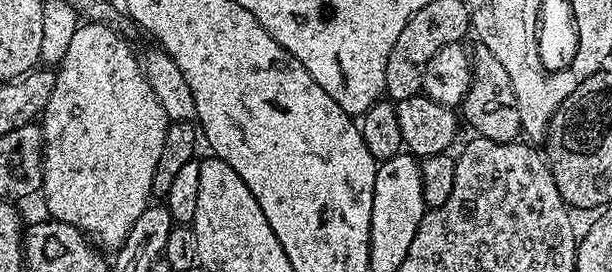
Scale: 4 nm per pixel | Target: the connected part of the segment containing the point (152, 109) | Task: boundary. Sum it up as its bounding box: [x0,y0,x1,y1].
[40,22,168,253]

